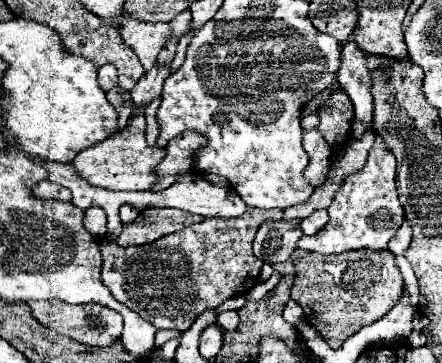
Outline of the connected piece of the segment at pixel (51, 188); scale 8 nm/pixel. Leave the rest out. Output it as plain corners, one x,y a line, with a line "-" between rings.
41,181
33,187
33,193
37,197
43,197
43,199
57,199
57,201
71,201
71,191
57,185
57,183
51,183
51,181

